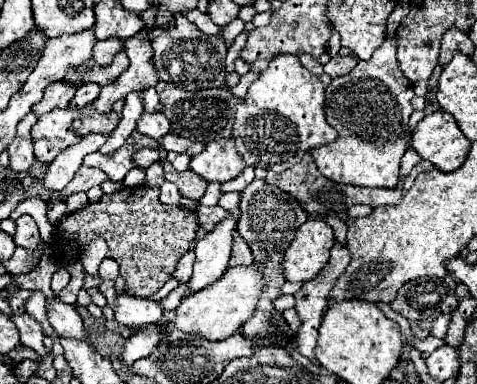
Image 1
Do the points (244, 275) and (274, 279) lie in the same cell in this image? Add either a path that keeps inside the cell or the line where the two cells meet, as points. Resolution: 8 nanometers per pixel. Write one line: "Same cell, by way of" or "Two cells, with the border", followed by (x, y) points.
Two cells, with the border (243, 327), (243, 324), (248, 322), (249, 318), (255, 313), (264, 286), (262, 266), (259, 263), (254, 263)

